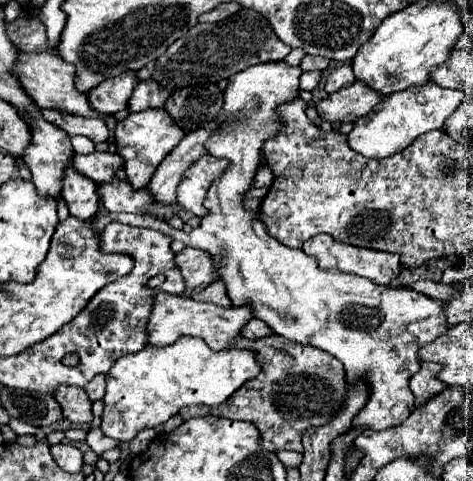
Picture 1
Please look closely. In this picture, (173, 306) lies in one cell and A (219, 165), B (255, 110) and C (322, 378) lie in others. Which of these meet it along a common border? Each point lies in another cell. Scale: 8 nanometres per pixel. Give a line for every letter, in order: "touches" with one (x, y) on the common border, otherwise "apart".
A: apart
B: touches (244, 304)
C: touches (233, 340)

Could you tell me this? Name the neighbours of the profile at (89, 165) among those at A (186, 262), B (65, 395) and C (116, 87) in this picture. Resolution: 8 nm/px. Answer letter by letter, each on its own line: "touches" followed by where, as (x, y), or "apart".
A: apart
B: apart
C: apart

